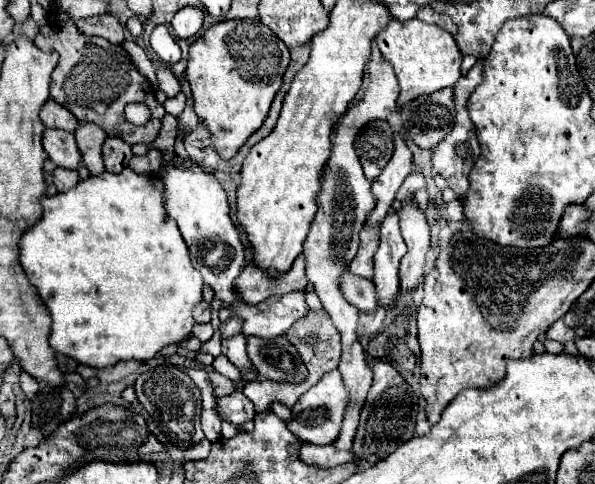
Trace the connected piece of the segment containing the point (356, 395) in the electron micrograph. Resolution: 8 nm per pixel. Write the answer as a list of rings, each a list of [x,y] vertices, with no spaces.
[[[372,42],[372,54],[364,68],[360,90],[356,92],[346,112],[338,118],[338,122],[332,128],[330,158],[322,168],[322,190],[318,196],[318,210],[310,226],[310,234],[304,240],[308,280],[314,284],[314,290],[318,298],[322,300],[324,310],[328,310],[334,326],[342,334],[342,360],[340,360],[338,370],[342,374],[344,386],[348,388],[350,400],[348,400],[348,412],[344,414],[344,420],[342,420],[340,436],[334,440],[334,448],[344,448],[344,450],[352,448],[352,438],[358,428],[358,414],[366,400],[366,392],[372,384],[372,370],[366,362],[366,354],[356,336],[358,310],[346,302],[344,294],[338,288],[340,274],[344,272],[348,262],[358,252],[358,232],[364,228],[364,220],[368,218],[368,212],[372,212],[372,208],[376,206],[376,196],[372,196],[372,182],[364,176],[362,164],[354,152],[354,138],[360,132],[360,128],[364,128],[364,124],[372,120],[386,120],[396,110],[398,94],[400,94],[400,88],[392,72],[392,66],[380,56],[376,42]]]

